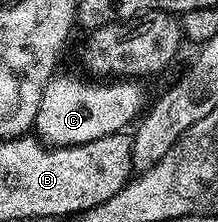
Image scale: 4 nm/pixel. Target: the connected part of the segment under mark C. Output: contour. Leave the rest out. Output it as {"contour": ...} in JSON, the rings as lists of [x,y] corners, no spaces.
{"contour":[[[54,75],[39,103],[36,136],[56,147],[91,143],[112,133],[128,130],[146,112],[145,93],[133,79],[109,79],[106,82],[106,85],[100,85],[97,81],[84,81],[81,77]]]}

